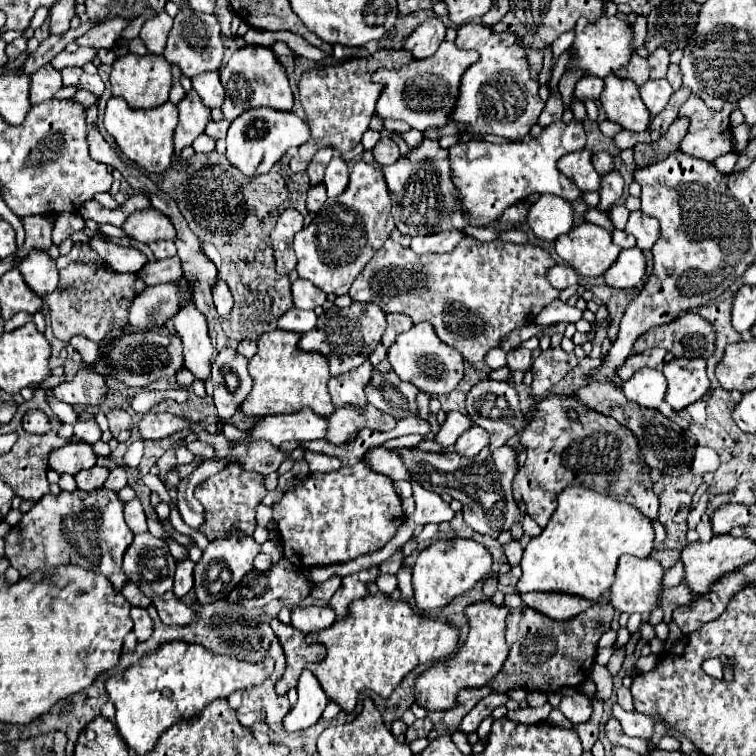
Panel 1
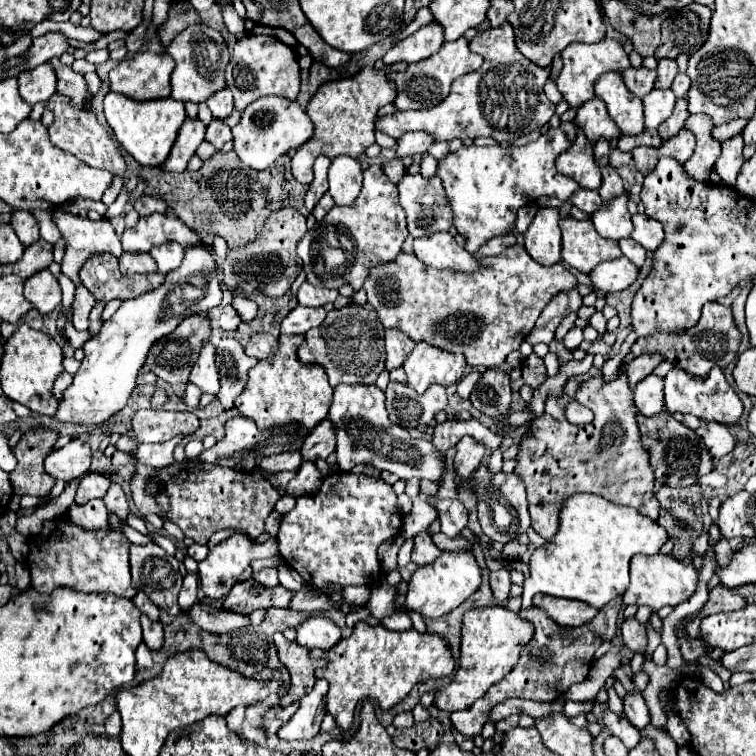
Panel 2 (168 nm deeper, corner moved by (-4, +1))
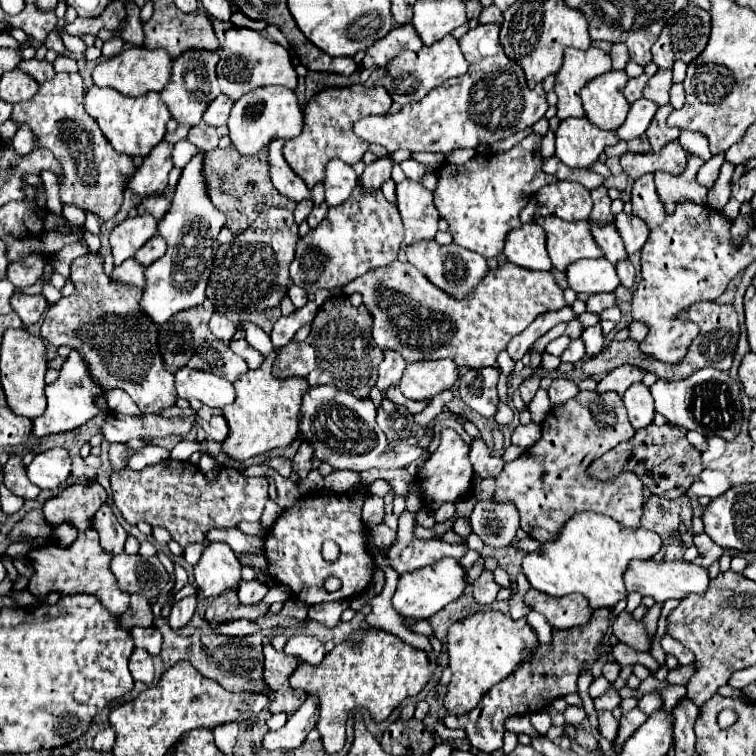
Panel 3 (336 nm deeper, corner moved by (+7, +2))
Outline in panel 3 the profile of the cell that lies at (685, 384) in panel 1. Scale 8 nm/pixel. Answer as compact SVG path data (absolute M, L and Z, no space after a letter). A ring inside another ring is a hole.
M701 368L681 382L657 380L651 386L651 396L655 400L655 412L665 416L673 426L701 432L703 436L719 436L723 440L733 440L743 424L743 406L739 396L739 384L731 380L729 372L715 368Z

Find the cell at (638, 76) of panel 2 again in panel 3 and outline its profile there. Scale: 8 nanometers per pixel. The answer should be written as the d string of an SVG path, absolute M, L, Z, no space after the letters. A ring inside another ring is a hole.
M641 74L639 78L631 78L631 80L627 82L627 86L625 86L623 92L625 92L625 98L629 100L629 104L633 104L635 100L641 98L641 92L643 92L647 80L649 80L649 76L647 76L647 74Z

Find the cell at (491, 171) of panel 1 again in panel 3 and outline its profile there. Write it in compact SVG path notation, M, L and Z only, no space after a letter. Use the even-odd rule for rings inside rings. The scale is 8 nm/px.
M529 134L509 152L503 152L493 158L473 158L465 166L445 164L439 170L439 182L435 190L435 206L449 222L449 232L453 236L453 244L463 246L481 254L483 258L499 258L503 252L505 236L521 226L519 214L529 202L529 198L543 186L555 182L553 176L541 170L539 156L541 136ZM465 168L465 170L463 170ZM463 174L467 180L463 180Z

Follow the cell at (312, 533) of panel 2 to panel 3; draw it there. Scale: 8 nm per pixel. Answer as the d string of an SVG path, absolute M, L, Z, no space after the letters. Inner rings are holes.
M311 494L303 496L295 506L285 510L273 528L265 536L265 558L267 574L279 584L287 586L291 594L307 606L345 600L361 596L371 586L371 576L375 570L373 556L365 546L365 524L361 520L361 506L365 496L347 494ZM325 540L335 540L341 548L341 556L335 562L327 562L321 556L321 546ZM327 576L337 576L343 586L339 592L327 592L323 582Z

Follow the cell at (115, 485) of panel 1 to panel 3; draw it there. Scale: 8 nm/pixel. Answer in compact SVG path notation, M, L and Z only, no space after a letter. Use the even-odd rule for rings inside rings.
M103 504L97 514L93 516L93 528L99 534L99 542L101 546L117 556L123 552L125 540L127 540L127 532L123 530L123 526L117 522L117 516L113 514L113 510L109 508L109 504Z

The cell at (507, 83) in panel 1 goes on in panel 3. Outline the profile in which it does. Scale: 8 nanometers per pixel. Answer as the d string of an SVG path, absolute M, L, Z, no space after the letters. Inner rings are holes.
M477 26L459 38L461 52L469 62L469 72L433 88L425 100L403 106L397 114L369 116L353 124L353 132L369 144L381 144L387 152L405 148L409 152L449 154L457 148L477 148L479 144L493 144L511 134L531 128L541 120L549 108L547 94L539 84L535 90L527 88L525 74L513 60L509 60L499 44L499 26Z

